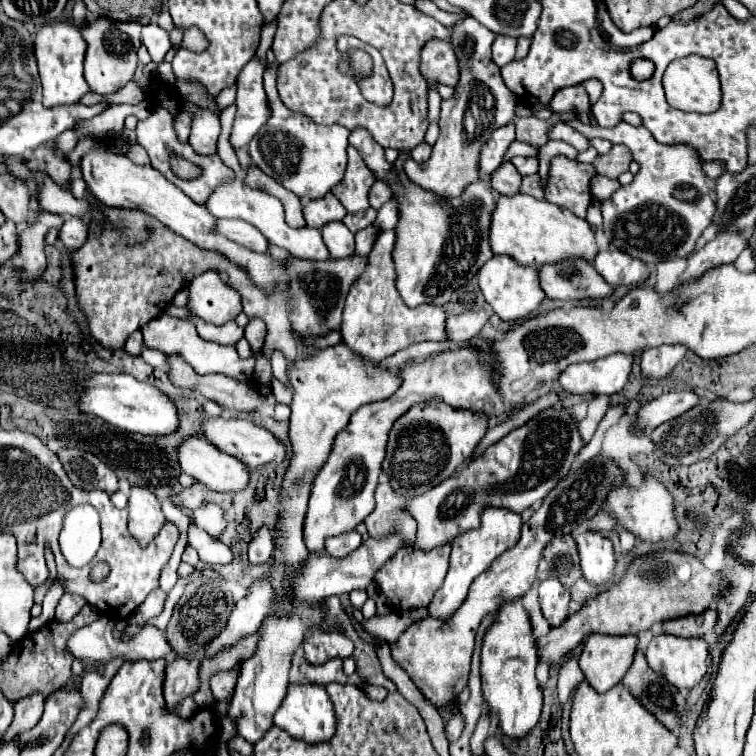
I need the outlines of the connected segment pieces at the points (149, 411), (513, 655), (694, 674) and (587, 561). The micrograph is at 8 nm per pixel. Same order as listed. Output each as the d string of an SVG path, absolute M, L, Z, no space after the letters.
M92 374L86 380L86 390L80 394L80 412L94 414L120 430L144 436L168 436L180 426L176 404L158 388L140 382L128 374Z
M518 598L504 604L498 610L496 622L488 628L484 636L480 662L484 708L490 716L498 718L500 732L514 740L524 738L538 724L540 718L542 692L534 674L536 666L538 666L538 652L530 616L522 606L522 598Z
M672 634L654 636L646 648L648 666L676 688L694 688L708 672L708 644L704 638L678 638Z
M582 532L576 536L580 550L580 568L584 578L594 586L608 586L614 582L616 556L610 538L598 532Z

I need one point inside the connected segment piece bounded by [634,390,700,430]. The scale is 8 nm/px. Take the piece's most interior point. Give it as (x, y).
(664, 408)

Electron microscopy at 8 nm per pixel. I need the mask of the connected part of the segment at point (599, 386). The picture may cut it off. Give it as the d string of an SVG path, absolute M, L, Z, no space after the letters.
M610 354L594 362L572 364L558 378L560 386L570 394L606 394L612 396L624 388L632 370L632 356Z

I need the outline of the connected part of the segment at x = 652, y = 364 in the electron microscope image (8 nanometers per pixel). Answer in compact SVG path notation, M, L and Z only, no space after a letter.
M662 344L656 348L644 348L642 352L642 372L652 380L662 380L672 372L672 368L684 358L688 352L686 346L678 344Z

